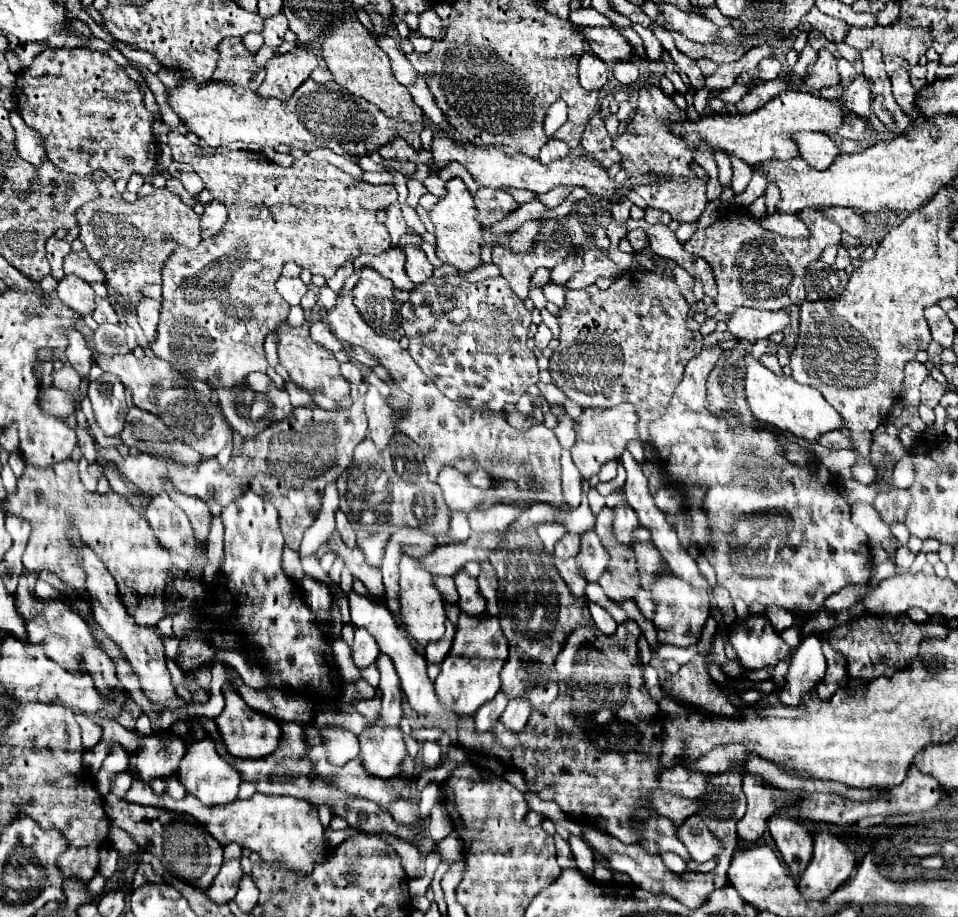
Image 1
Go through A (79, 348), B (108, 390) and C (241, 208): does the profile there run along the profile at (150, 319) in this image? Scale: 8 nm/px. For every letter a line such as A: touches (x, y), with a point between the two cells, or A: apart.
A: apart
B: apart
C: touches (157, 323)

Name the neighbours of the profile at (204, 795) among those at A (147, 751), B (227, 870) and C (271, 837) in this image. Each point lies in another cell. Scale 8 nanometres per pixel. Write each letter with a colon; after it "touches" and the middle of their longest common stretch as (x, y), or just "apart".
A: touches (180, 759)
B: apart
C: touches (205, 803)

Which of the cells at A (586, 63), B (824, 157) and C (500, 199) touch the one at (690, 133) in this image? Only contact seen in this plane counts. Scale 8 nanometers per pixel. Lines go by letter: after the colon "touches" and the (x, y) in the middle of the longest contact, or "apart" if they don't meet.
A: apart
B: touches (807, 130)
C: apart

